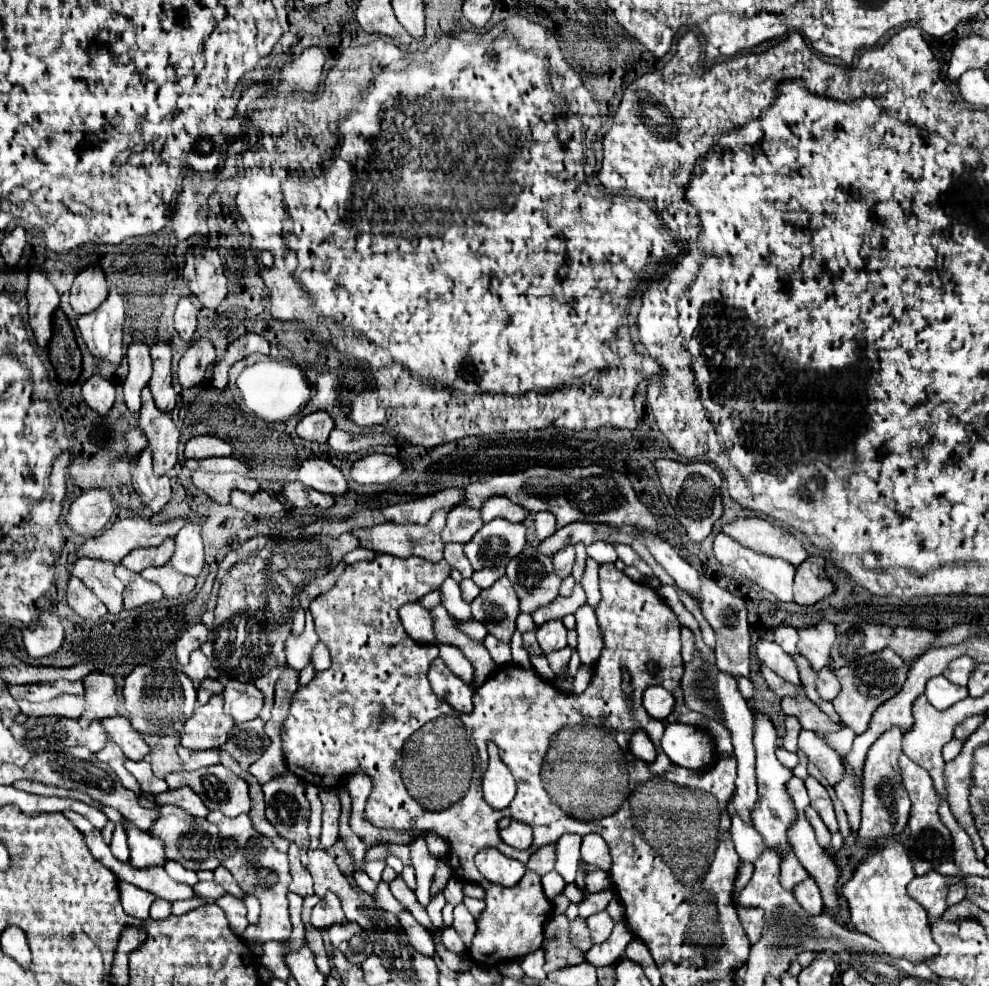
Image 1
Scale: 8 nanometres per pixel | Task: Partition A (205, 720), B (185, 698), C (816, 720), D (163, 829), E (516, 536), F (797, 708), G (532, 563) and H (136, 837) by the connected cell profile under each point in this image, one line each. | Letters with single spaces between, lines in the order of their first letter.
A
B
C F
D
E
G
H

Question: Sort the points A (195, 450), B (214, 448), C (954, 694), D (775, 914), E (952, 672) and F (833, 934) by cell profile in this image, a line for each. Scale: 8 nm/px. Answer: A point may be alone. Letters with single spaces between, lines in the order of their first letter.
A B
C
D F
E

